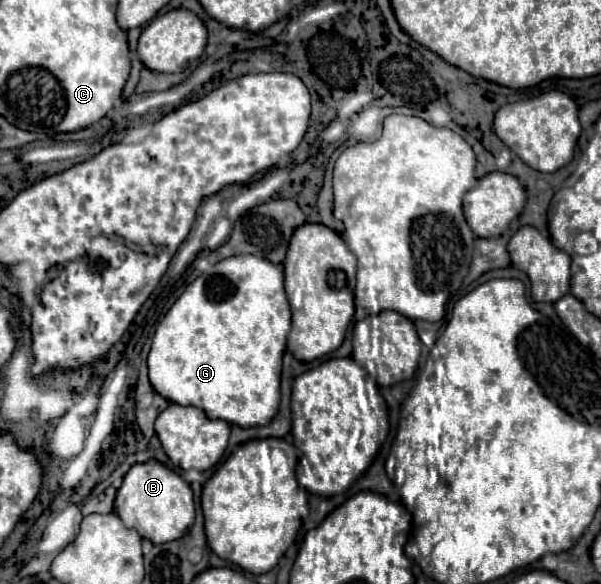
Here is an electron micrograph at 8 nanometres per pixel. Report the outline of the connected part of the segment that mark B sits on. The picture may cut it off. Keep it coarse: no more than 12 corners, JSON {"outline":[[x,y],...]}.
{"outline":[[160,462],[136,464],[114,510],[154,544],[194,524],[192,488]]}

